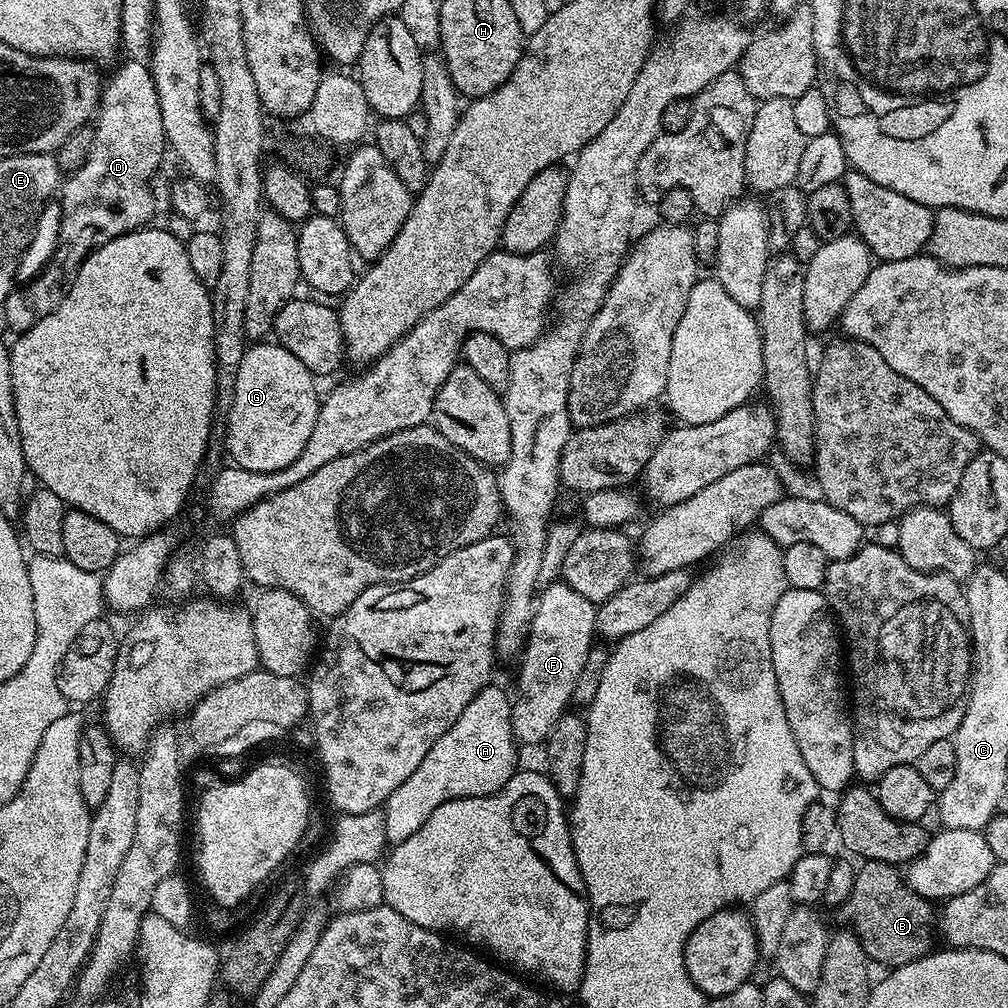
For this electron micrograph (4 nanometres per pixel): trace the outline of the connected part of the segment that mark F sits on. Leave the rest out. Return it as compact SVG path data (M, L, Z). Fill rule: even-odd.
M563 582L547 585L539 593L519 661L520 697L515 697L512 706L512 733L521 745L539 745L547 740L550 730L569 707L578 674L582 674L582 666L586 666L594 647L596 610L597 605Z

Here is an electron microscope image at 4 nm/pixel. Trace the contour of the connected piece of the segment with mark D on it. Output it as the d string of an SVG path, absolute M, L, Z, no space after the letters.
M125 59L123 63L124 65L109 80L107 77L100 93L100 106L94 120L96 141L90 150L90 158L86 158L86 166L71 173L65 179L68 181L65 182L64 189L61 192L59 189L58 192L61 233L66 237L66 242L68 238L68 244L61 243L56 249L55 259L60 260L60 264L53 263L28 283L13 287L12 293L2 302L4 320L13 328L13 333L19 334L30 330L34 322L46 318L46 314L53 312L60 299L64 297L70 273L79 268L80 261L85 260L92 251L122 234L137 232L151 221L148 219L156 208L155 202L152 201L152 175L158 170L161 171L166 155L162 110L158 106L158 94L151 67L143 60Z

